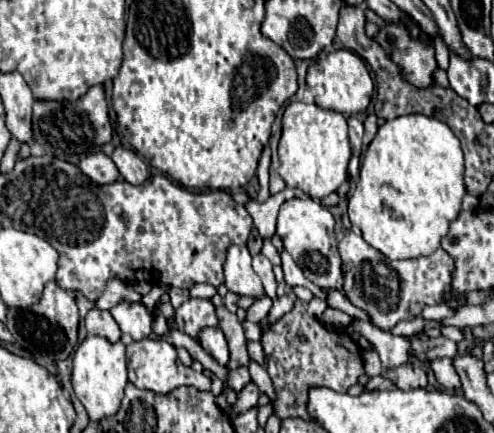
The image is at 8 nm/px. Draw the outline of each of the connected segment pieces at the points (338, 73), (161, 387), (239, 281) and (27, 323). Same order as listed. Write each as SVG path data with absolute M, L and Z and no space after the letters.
M346 48L334 50L334 52L326 54L324 58L312 60L310 66L308 66L306 84L312 90L316 90L316 104L320 108L342 112L346 116L366 110L366 106L370 104L372 92L374 92L374 82L370 78L370 72L368 72L366 64L362 62L362 58L358 54L354 54Z
M152 338L130 342L126 346L126 360L128 360L128 380L138 388L146 388L156 394L168 394L184 384L190 384L198 390L210 390L210 380L204 374L194 372L190 366L184 366L176 354L176 348L170 342Z
M242 246L228 248L224 274L226 274L224 284L228 292L234 292L238 296L264 298L264 286L258 274L252 270L252 258L250 258L248 248L242 248Z
M48 282L48 286L42 292L42 298L30 306L30 308L10 308L8 330L16 338L16 342L26 348L34 358L50 358L54 362L66 360L78 340L78 308L76 300L70 292L62 290L56 282Z

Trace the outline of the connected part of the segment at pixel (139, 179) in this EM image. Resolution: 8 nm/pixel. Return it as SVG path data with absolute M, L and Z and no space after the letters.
M118 146L114 150L112 162L118 166L122 178L126 182L130 182L130 184L142 184L150 176L148 166L144 164L144 160L136 152L132 152L132 150L124 148L124 146Z

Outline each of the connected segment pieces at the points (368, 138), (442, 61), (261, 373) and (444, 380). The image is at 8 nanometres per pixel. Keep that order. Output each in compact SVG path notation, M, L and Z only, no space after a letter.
M370 114L364 121L365 132L363 136L363 144L366 146L370 144L376 135L378 130L377 120L378 117L375 114Z
M435 37L432 39L433 45L435 46L435 56L438 66L444 70L447 70L449 66L450 52L442 42L441 38Z
M250 360L248 368L250 368L250 378L252 378L252 382L254 382L264 394L268 394L268 398L274 402L276 394L274 394L274 386L272 386L272 380L270 380L268 372L266 372L258 362L254 362L254 360Z
M452 358L434 360L430 366L436 374L436 380L444 386L446 392L456 392L456 389L460 388L460 379L456 370L454 370L454 360Z

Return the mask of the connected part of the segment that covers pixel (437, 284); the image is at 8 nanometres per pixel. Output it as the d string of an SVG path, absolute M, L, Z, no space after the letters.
M352 226L344 238L338 242L338 252L342 258L344 270L344 294L346 298L360 310L370 316L370 322L390 332L402 320L414 320L422 314L426 304L442 304L448 298L450 282L452 282L452 256L438 248L430 256L420 256L412 260L390 260L376 248L372 248L364 238L362 232Z

